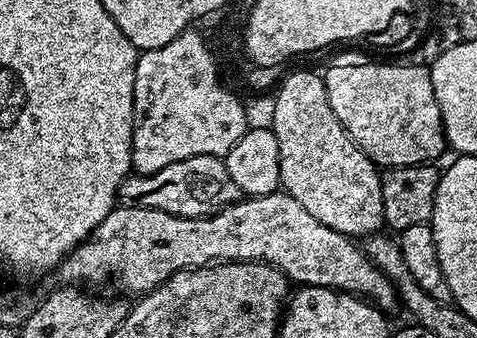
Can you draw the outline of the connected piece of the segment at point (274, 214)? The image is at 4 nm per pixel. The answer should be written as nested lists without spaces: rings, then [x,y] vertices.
[[[277,190],[266,194],[265,196],[249,196],[241,198],[236,203],[226,206],[220,212],[216,212],[212,216],[203,216],[202,218],[182,218],[174,214],[166,214],[162,210],[150,210],[149,208],[125,208],[117,206],[113,208],[110,214],[106,214],[106,218],[102,218],[102,222],[98,222],[98,226],[92,233],[89,234],[88,239],[81,242],[77,248],[72,249],[71,252],[65,256],[58,269],[58,275],[61,276],[63,283],[68,286],[87,286],[92,290],[100,290],[103,284],[112,284],[113,293],[124,294],[120,292],[129,292],[132,298],[139,298],[145,292],[152,292],[162,282],[166,282],[173,276],[175,272],[184,272],[188,268],[207,268],[210,264],[217,262],[263,262],[271,264],[273,268],[277,268],[279,272],[283,272],[288,277],[289,281],[296,286],[307,286],[309,288],[333,288],[339,292],[349,292],[352,296],[358,296],[368,301],[369,304],[375,304],[381,312],[391,313],[392,307],[397,307],[398,297],[396,288],[390,282],[390,278],[386,278],[386,274],[382,274],[382,270],[378,270],[378,266],[374,266],[374,262],[363,247],[353,237],[344,236],[338,230],[330,230],[330,226],[325,226],[323,222],[318,222],[318,218],[314,218],[314,214],[310,214],[302,206],[302,202],[294,202],[294,198],[289,196],[283,190]]]

